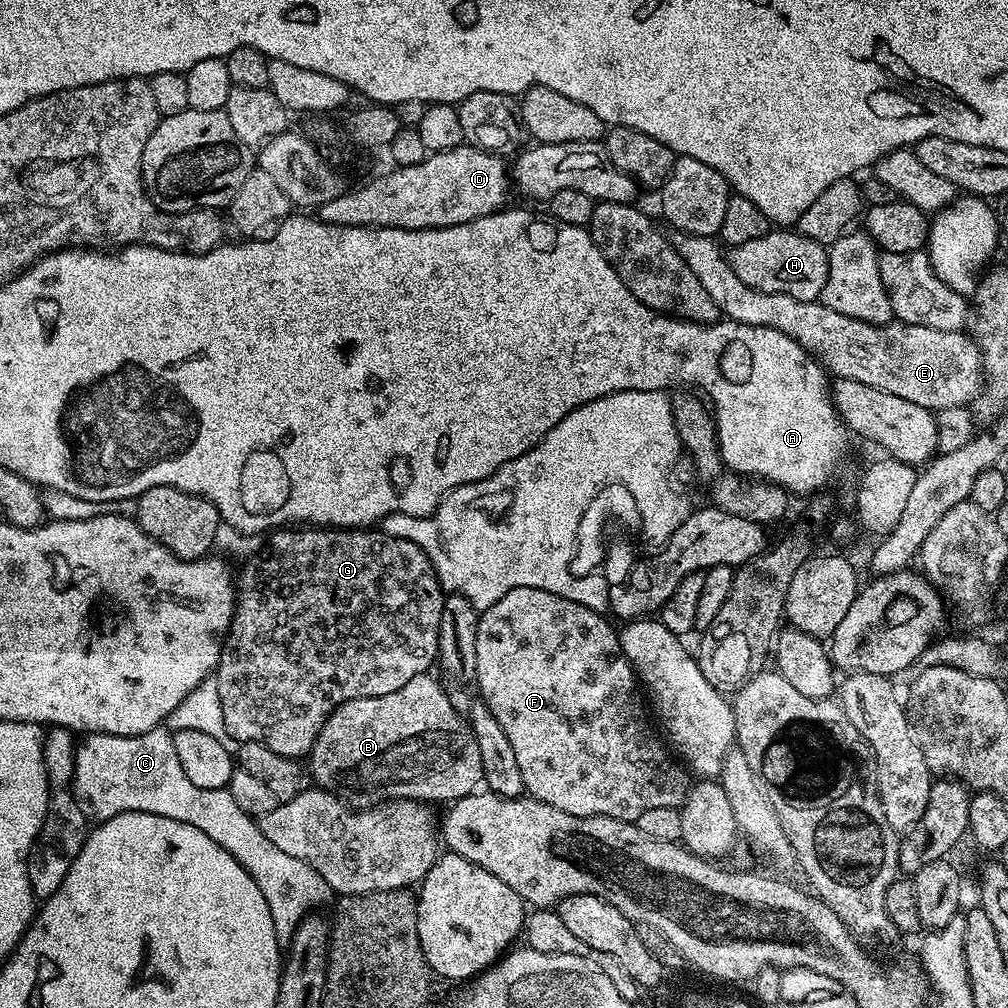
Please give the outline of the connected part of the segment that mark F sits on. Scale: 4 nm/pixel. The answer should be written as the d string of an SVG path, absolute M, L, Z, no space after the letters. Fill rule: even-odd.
M522 586L502 594L494 606L480 612L474 681L474 687L480 691L479 699L506 732L522 772L524 791L533 800L546 802L566 814L603 816L604 804L600 804L600 800L604 800L604 796L600 796L600 792L604 792L604 784L600 784L600 772L614 766L614 770L610 770L608 796L612 796L612 790L616 790L616 800L636 800L636 808L632 810L636 812L636 817L655 807L682 806L680 840L683 847L695 856L716 858L712 856L722 855L738 837L734 811L719 779L697 779L697 784L688 792L690 782L687 769L674 756L670 756L671 751L657 732L653 719L652 722L650 720L650 706L657 699L654 695L647 692L638 695L636 722L622 726L626 732L616 734L616 744L612 742L612 720L628 720L624 712L632 712L632 704L628 704L628 700L632 700L632 691L638 688L638 677L632 671L632 663L624 656L617 625L604 615L603 611L588 608L585 604L541 588Z

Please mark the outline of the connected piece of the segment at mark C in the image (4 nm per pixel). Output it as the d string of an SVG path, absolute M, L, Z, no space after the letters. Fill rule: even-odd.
M164 726L137 736L101 732L85 735L76 745L76 765L70 789L82 814L89 821L99 822L123 812L145 812L198 826L202 834L210 834L210 838L214 838L214 842L218 842L218 846L258 882L258 890L262 890L262 898L266 898L266 906L270 906L277 938L281 942L291 941L305 917L319 909L316 908L319 904L327 902L330 897L328 884L318 870L278 850L278 846L262 834L259 823L234 802L227 787L203 789L194 786L178 762L172 735Z

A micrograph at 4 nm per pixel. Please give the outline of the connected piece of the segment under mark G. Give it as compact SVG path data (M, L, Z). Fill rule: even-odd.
M304 526L299 530L273 531L262 549L247 557L245 564L248 565L238 572L238 583L235 585L236 609L232 611L232 625L228 627L228 634L224 637L224 649L220 651L220 663L216 665L214 673L218 695L222 700L226 730L236 740L262 742L262 746L270 746L274 754L293 758L307 757L326 718L337 706L358 698L394 694L394 690L402 690L402 686L406 686L410 678L425 675L431 669L428 667L437 663L438 626L442 622L446 592L440 587L440 579L436 576L431 558L414 542L388 536L382 530Z

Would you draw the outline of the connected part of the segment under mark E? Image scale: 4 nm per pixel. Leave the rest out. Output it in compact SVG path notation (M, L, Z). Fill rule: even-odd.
M676 232L671 241L727 319L782 330L811 352L833 377L866 382L866 386L874 386L874 390L898 394L898 398L906 398L906 402L918 402L918 406L933 410L968 406L981 394L986 372L982 367L980 349L973 337L964 336L963 331L934 330L934 326L899 322L881 326L844 316L815 300L762 292L759 288L746 286L746 282L734 274L725 253L720 253L721 245L713 237Z

